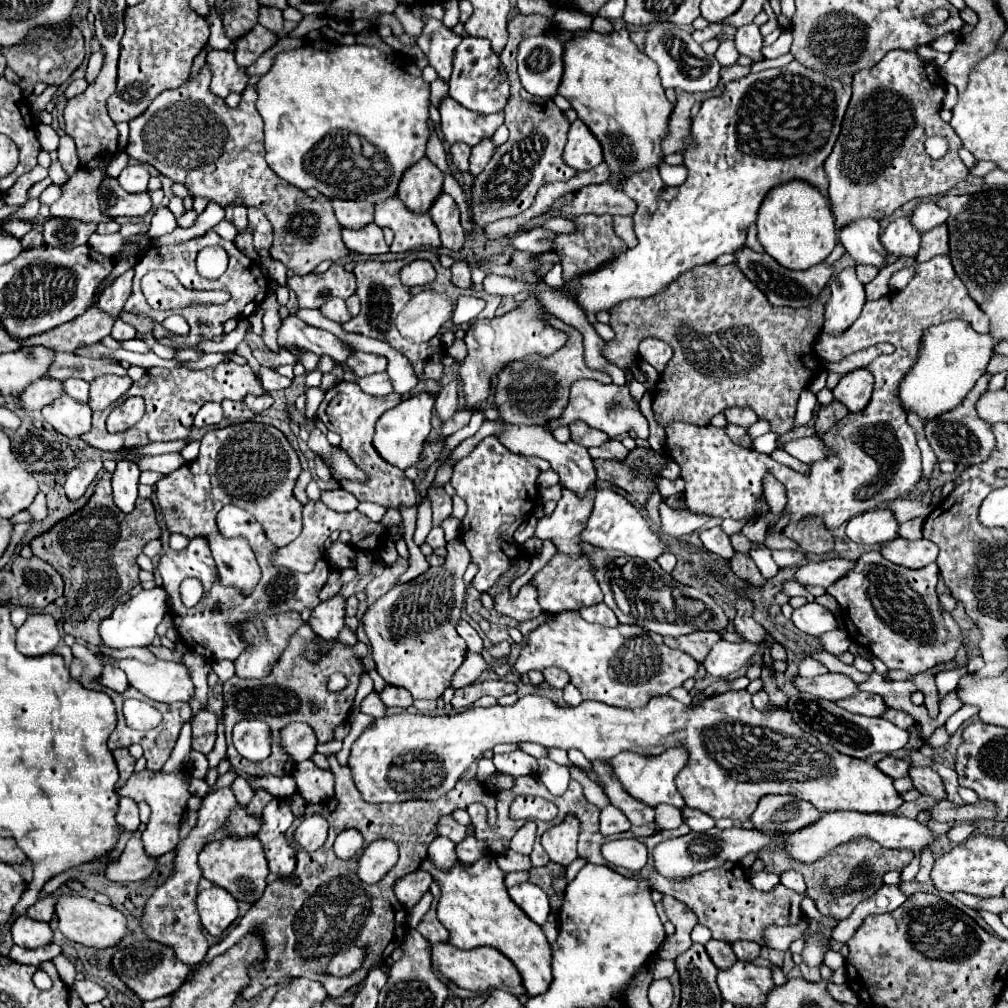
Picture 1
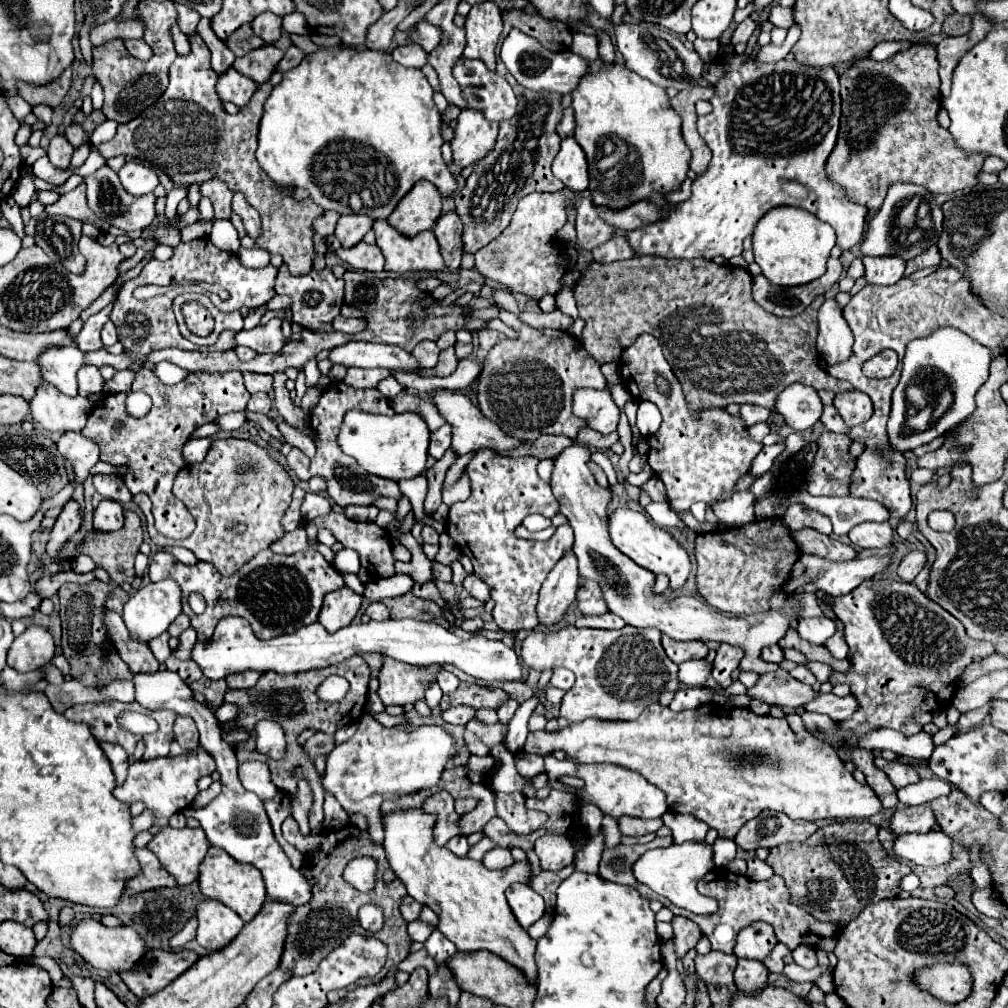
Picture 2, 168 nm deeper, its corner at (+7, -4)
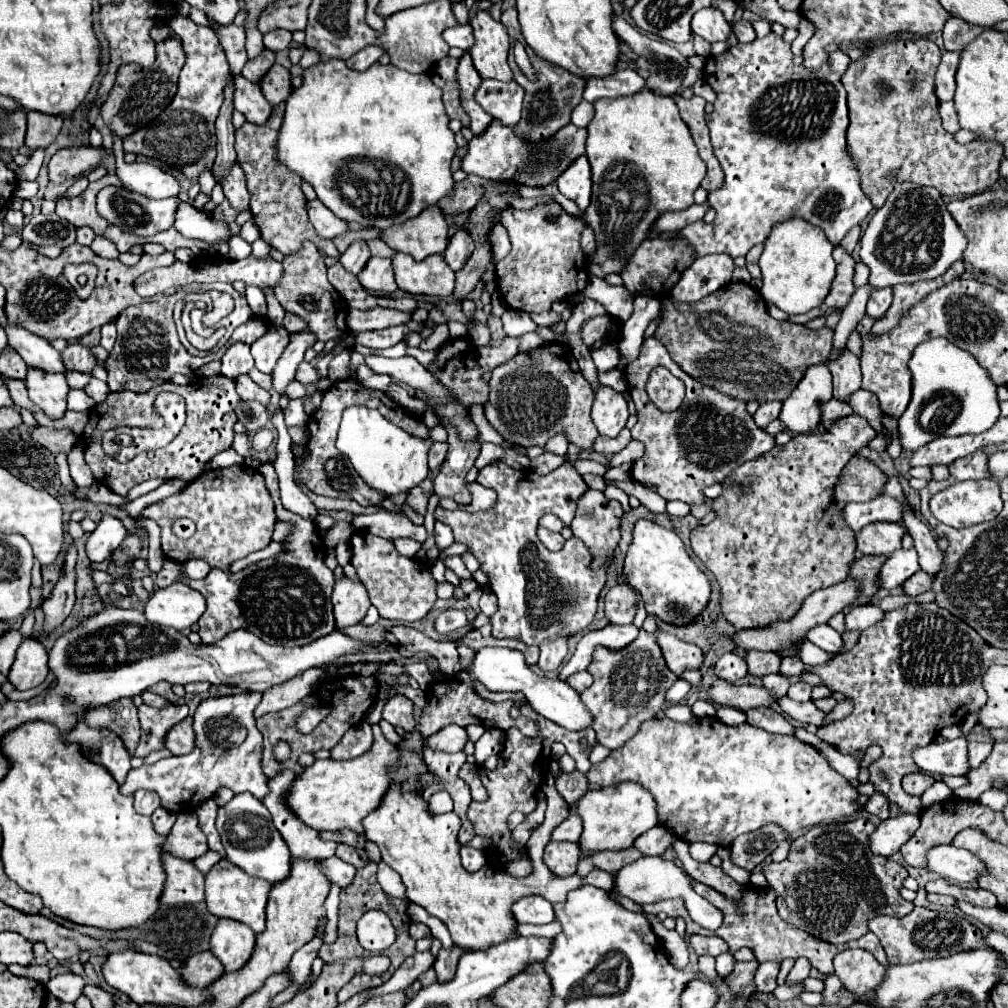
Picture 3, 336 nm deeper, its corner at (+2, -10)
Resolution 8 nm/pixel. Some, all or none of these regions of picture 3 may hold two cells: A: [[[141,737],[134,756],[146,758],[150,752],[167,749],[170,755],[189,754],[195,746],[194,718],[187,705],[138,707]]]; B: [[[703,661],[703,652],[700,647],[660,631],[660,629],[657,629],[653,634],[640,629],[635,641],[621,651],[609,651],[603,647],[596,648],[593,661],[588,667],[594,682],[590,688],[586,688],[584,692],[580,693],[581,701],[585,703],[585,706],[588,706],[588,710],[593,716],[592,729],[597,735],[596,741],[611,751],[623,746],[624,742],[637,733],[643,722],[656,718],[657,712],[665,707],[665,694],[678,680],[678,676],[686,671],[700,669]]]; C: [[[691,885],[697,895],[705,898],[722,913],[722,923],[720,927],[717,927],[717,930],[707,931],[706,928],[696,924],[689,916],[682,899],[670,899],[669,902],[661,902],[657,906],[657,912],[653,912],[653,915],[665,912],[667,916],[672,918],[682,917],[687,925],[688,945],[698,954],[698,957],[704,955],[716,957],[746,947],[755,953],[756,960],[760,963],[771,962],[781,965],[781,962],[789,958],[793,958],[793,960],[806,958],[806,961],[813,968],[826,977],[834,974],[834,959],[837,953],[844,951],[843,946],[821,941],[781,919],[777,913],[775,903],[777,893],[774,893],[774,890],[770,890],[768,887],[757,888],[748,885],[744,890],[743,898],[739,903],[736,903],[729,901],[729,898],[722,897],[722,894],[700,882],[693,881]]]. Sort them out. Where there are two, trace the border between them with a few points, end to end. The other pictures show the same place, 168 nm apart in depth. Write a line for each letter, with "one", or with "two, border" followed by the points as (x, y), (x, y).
A: two, border (191, 714), (181, 719), (165, 734), (164, 745), (166, 748)
B: two, border (660, 631), (655, 636), (656, 643), (665, 664), (677, 676)
C: two, border (689, 936), (693, 933), (717, 935), (728, 945), (728, 952)

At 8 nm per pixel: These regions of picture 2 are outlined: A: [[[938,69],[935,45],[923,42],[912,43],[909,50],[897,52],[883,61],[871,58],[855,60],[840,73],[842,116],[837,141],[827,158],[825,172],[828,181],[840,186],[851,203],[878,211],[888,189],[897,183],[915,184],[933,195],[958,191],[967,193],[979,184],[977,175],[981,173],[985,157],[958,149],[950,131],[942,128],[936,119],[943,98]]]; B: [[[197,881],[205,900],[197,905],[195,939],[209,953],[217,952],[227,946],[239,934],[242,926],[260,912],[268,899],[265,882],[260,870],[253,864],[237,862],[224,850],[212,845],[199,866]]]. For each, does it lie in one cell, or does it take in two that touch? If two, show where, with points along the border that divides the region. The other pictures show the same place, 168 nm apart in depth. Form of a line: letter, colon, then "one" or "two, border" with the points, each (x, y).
A: one
B: two, border (205, 898), (210, 897), (221, 901), (244, 923)

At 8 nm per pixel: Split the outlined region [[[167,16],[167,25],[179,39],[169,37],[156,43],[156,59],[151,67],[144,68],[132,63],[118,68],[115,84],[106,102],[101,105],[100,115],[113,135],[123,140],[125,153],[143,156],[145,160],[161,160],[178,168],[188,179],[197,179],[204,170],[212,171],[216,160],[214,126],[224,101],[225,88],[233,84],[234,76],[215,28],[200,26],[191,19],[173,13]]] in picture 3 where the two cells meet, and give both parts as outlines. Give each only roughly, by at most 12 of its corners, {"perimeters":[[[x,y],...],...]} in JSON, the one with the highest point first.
{"perimeters":[[[176,13],[177,93],[125,153],[188,179],[212,171],[234,76],[215,28]],[[180,40],[156,43],[151,67],[119,67],[100,115],[125,139],[177,93]]]}

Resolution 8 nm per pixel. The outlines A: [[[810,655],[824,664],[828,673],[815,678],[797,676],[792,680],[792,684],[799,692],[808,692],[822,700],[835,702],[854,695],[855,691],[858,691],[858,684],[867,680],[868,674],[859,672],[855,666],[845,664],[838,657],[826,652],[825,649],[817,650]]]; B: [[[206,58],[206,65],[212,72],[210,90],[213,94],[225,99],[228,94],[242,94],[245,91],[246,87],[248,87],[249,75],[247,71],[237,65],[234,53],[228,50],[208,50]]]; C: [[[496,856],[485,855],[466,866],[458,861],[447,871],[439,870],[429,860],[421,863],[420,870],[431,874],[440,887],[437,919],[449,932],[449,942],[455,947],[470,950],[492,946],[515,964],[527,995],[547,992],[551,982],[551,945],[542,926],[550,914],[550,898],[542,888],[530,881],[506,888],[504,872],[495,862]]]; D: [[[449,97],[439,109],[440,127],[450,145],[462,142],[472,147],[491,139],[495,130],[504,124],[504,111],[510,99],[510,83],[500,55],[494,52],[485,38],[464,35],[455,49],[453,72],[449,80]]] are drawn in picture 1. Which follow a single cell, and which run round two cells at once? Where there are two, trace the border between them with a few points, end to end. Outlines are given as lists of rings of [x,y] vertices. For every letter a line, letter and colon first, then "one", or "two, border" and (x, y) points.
A: two, border (828, 673), (844, 674), (857, 685)
B: one
C: two, border (508, 888), (507, 892), (510, 899), (541, 927)
D: two, border (449, 97), (460, 105), (480, 113), (503, 111)

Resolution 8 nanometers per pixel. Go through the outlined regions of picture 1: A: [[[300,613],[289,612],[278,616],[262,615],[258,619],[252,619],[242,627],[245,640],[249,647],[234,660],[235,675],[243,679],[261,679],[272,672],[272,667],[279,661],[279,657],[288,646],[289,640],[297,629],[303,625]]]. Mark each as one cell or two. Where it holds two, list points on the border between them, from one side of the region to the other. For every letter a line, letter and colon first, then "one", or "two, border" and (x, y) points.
A: one

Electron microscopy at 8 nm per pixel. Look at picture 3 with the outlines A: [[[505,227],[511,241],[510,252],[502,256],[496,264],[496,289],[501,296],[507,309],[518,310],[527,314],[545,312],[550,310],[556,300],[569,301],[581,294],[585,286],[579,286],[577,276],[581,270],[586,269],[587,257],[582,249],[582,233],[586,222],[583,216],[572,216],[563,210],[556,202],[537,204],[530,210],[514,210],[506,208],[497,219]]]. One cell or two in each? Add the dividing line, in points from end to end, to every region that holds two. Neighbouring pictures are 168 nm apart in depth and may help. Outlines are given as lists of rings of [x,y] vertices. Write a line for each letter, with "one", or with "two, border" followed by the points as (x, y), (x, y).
A: one

